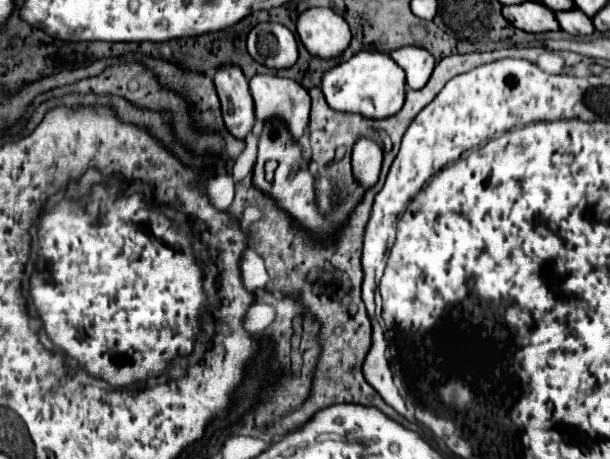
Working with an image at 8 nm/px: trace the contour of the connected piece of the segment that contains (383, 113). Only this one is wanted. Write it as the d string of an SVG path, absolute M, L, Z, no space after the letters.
M361 50L327 70L321 78L321 90L327 104L335 110L355 112L367 118L387 118L397 114L405 102L405 72L383 52Z

